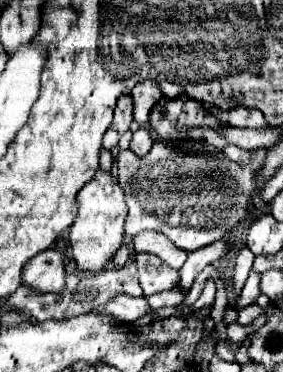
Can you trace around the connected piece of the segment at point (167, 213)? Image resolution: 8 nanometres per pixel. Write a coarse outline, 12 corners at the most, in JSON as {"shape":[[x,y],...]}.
{"shape":[[155,142],[121,150],[125,234],[185,252],[249,214],[267,148],[241,164]]}

